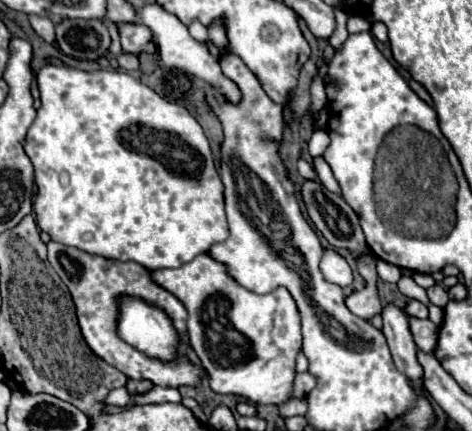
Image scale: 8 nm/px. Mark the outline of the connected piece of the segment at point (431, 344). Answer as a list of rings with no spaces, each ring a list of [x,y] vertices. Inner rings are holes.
[[[409,317],[409,329],[411,329],[411,335],[419,347],[419,351],[423,353],[429,353],[429,355],[435,355],[435,349],[437,349],[437,335],[439,335],[439,329],[435,323],[431,323],[429,319],[417,319],[417,317]]]

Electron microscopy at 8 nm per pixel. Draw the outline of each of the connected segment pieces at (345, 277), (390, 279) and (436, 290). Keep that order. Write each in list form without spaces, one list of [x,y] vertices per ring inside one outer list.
[[[333,249],[325,251],[323,259],[321,259],[321,273],[325,277],[325,281],[335,283],[339,287],[347,287],[353,283],[353,273],[351,267],[347,265],[347,261]]]
[[[379,261],[379,263],[377,263],[377,273],[379,273],[379,277],[381,277],[383,281],[387,281],[387,283],[397,283],[399,277],[401,277],[399,267],[389,265],[387,261]]]
[[[433,285],[431,289],[427,289],[427,295],[429,295],[429,301],[433,305],[437,305],[439,309],[445,309],[445,305],[449,303],[449,297],[447,297],[447,291],[439,285]]]

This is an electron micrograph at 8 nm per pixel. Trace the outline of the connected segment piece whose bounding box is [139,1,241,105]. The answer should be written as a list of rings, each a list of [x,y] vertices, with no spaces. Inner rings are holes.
[[[153,1],[153,3],[145,3],[145,5],[141,7],[139,19],[141,19],[141,23],[145,23],[145,25],[153,31],[153,35],[155,35],[155,39],[157,39],[157,45],[159,45],[159,51],[161,51],[159,57],[161,57],[161,65],[163,65],[163,67],[181,69],[181,71],[185,71],[185,73],[191,73],[191,75],[199,77],[201,81],[205,81],[207,85],[211,85],[227,103],[233,103],[233,105],[241,103],[241,91],[239,91],[239,87],[237,87],[231,79],[227,79],[227,77],[223,75],[223,71],[221,71],[221,67],[219,67],[219,57],[211,55],[209,49],[207,49],[207,45],[195,41],[195,39],[189,35],[187,27],[185,27],[173,13],[165,11],[159,3]]]

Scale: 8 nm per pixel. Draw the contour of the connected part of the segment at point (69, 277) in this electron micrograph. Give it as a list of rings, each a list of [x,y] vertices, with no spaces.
[[[55,241],[47,243],[47,251],[49,251],[51,267],[57,271],[61,281],[69,287],[69,293],[75,301],[83,339],[97,357],[101,357],[105,363],[119,369],[121,373],[125,373],[131,379],[149,379],[159,387],[181,387],[181,385],[199,383],[201,371],[189,361],[185,343],[181,345],[181,353],[185,353],[185,361],[173,361],[173,365],[161,365],[161,361],[149,361],[149,357],[145,357],[143,353],[137,353],[137,349],[133,349],[131,345],[125,345],[125,341],[121,341],[117,337],[117,303],[115,303],[115,299],[123,293],[129,293],[129,295],[141,297],[153,305],[161,305],[161,309],[165,309],[165,313],[169,313],[169,317],[173,317],[173,325],[177,325],[181,339],[185,339],[187,309],[173,293],[169,293],[167,289],[163,289],[161,285],[157,285],[151,279],[149,269],[145,269],[143,265],[133,263],[133,261],[125,263],[125,261],[117,261],[117,259],[105,259],[99,255],[91,255],[77,247],[67,247],[67,245],[61,245]]]

